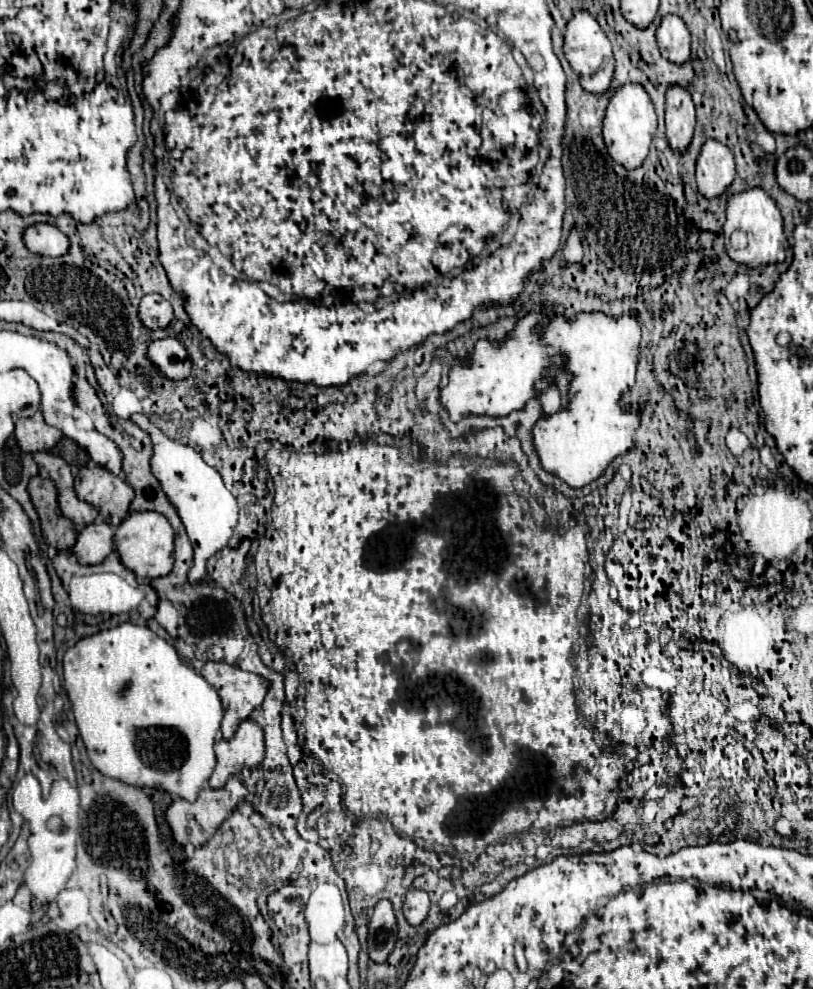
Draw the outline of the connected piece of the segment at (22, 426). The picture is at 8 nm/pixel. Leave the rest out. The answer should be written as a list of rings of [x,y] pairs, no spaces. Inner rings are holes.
[[[24,418],[16,422],[14,436],[22,452],[38,452],[38,450],[54,448],[62,432],[58,428],[48,426],[42,418]]]

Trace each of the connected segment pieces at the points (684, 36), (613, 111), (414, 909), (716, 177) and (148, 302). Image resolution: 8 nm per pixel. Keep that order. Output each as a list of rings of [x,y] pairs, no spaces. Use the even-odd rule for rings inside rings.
[[[668,14],[666,18],[662,18],[662,24],[656,32],[656,40],[660,54],[666,60],[680,66],[690,58],[690,32],[680,16]]]
[[[626,84],[620,90],[616,90],[604,116],[604,144],[610,158],[614,158],[614,162],[618,162],[620,166],[626,166],[626,170],[642,166],[642,162],[648,156],[648,148],[654,134],[656,134],[656,112],[646,90],[640,84]]]
[[[410,890],[410,894],[404,900],[402,910],[410,926],[420,926],[428,916],[428,908],[430,908],[428,894],[424,890]]]
[[[706,140],[696,162],[698,192],[704,198],[724,194],[736,176],[732,152],[718,140]]]
[[[146,294],[146,296],[140,300],[138,316],[140,316],[142,324],[144,324],[146,328],[150,328],[150,330],[166,328],[166,326],[170,324],[170,320],[174,318],[170,302],[166,302],[160,294]]]

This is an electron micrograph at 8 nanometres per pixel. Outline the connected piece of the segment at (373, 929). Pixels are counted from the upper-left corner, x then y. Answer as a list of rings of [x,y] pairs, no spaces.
[[[380,900],[368,924],[368,956],[372,962],[376,964],[386,962],[396,942],[394,930],[396,930],[396,918],[392,904],[388,900]]]

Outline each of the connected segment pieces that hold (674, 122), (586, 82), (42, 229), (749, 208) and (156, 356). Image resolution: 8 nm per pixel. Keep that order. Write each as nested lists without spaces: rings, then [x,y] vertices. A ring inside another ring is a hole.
[[[670,86],[666,92],[666,136],[674,152],[682,154],[690,146],[694,122],[694,102],[690,94],[680,86]]]
[[[584,10],[574,12],[574,18],[566,26],[564,34],[564,54],[566,60],[570,62],[572,70],[578,74],[580,84],[586,92],[592,94],[604,94],[614,78],[614,56],[612,56],[612,46],[606,34],[602,32],[600,24]]]
[[[34,224],[22,236],[26,248],[38,256],[62,256],[68,252],[68,236],[52,224]]]
[[[752,188],[748,192],[742,194],[734,194],[728,202],[728,210],[726,210],[726,224],[724,224],[724,236],[726,236],[726,252],[728,256],[736,262],[742,264],[746,268],[760,268],[760,266],[768,266],[768,264],[778,264],[784,262],[786,258],[786,248],[788,248],[788,240],[784,236],[782,230],[782,216],[780,210],[776,206],[776,202],[762,190],[762,188]],[[740,230],[746,234],[748,246],[742,250],[734,250],[730,246],[730,236]]]
[[[166,338],[166,340],[156,340],[154,344],[148,346],[148,358],[150,362],[154,362],[154,366],[158,366],[160,374],[164,378],[172,378],[172,380],[182,380],[182,378],[188,378],[190,376],[190,358],[186,354],[186,348],[184,348],[184,354],[180,352],[180,342],[176,338]]]

